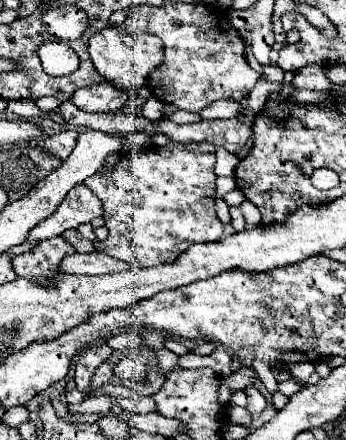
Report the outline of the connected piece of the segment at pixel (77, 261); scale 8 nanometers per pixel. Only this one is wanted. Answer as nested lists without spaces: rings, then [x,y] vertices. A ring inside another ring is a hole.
[[[95,251],[89,255],[73,253],[61,261],[63,273],[77,273],[77,275],[105,275],[105,273],[119,273],[125,271],[129,263],[113,259],[103,251]]]

